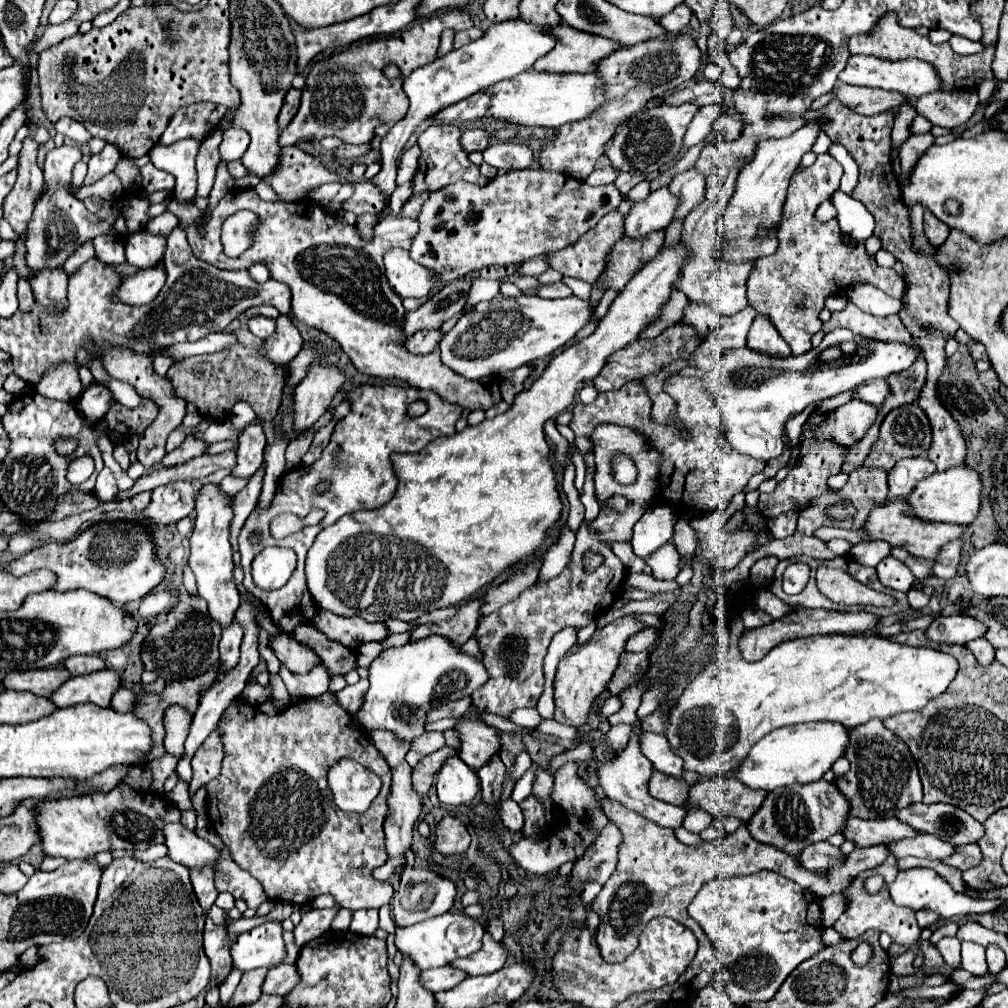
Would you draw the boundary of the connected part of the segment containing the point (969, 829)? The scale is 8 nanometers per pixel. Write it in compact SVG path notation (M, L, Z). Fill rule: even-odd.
M911 804L895 814L917 834L933 834L949 844L969 844L981 838L983 826L951 804Z

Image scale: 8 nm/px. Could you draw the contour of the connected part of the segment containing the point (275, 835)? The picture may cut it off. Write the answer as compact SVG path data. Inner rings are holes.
M327 692L327 698L323 696L319 700L293 704L273 716L265 712L255 712L253 716L253 706L235 698L221 714L217 730L225 758L221 774L205 786L209 820L231 850L233 860L265 886L269 898L303 906L311 904L321 894L331 894L339 906L349 910L381 908L383 904L389 904L395 892L393 886L373 878L373 870L383 866L389 858L383 834L387 796L391 788L389 766L381 760L381 754L373 748L367 736L363 736L357 728L351 714L335 704L333 694ZM341 758L351 758L369 768L381 778L383 786L367 812L348 814L337 808L337 818L331 818L329 798L332 794L327 786L327 772Z

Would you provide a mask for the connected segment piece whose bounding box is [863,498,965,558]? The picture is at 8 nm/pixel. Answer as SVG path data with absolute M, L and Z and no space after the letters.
M897 498L885 502L879 508L873 508L863 524L863 530L867 532L865 540L885 540L889 542L889 546L905 548L915 558L933 558L937 556L937 548L941 544L945 544L947 540L959 540L965 530L965 526L953 528L951 524L921 524L921 520L909 520L909 516L901 516L901 508L905 508L905 504L901 504L901 500Z

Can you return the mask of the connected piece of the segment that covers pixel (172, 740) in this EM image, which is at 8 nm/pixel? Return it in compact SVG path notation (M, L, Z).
M170 706L165 711L165 728L167 728L167 736L165 736L165 748L169 754L183 758L183 742L188 735L190 727L190 718L193 718L190 712L187 712L180 706Z

